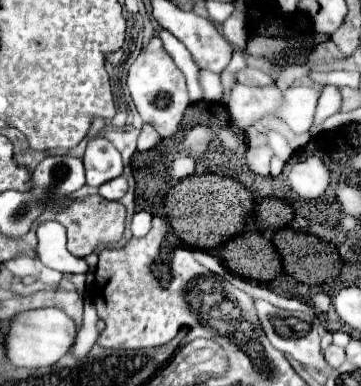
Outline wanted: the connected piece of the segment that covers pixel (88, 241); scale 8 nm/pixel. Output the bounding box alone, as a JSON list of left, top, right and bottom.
[36,195,126,257]

